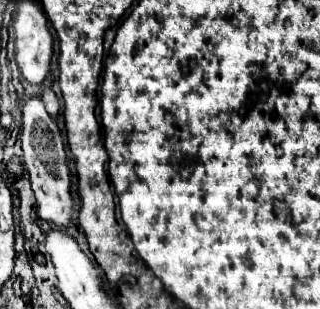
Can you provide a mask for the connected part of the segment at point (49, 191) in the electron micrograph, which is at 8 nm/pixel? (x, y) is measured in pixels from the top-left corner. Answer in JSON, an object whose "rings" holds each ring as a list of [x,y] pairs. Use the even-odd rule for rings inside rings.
{"rings":[[[29,96],[27,102],[21,108],[21,120],[23,120],[23,132],[21,132],[21,144],[23,144],[23,162],[29,172],[31,188],[37,196],[37,214],[39,218],[47,220],[51,226],[67,228],[71,224],[71,212],[73,212],[73,200],[71,200],[71,172],[67,168],[67,152],[63,146],[61,130],[57,126],[57,120],[53,120],[39,96]]]}

